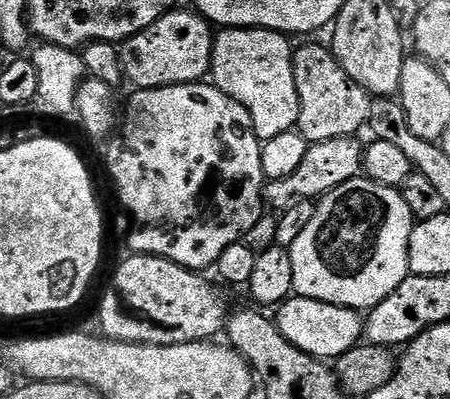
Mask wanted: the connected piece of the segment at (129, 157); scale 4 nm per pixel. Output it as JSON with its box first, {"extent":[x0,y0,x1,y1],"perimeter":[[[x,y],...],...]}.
{"extent":[104,80,266,272],"perimeter":[[[201,80],[198,82],[174,82],[171,86],[150,86],[135,91],[136,95],[128,102],[128,111],[124,114],[124,123],[107,139],[108,151],[104,154],[104,162],[108,165],[108,174],[116,185],[116,194],[122,205],[128,209],[132,217],[132,231],[128,234],[129,251],[132,254],[153,254],[159,258],[170,260],[188,270],[204,272],[207,266],[215,267],[222,252],[235,242],[243,239],[247,232],[262,216],[264,209],[263,188],[266,184],[262,168],[262,140],[252,127],[250,112],[238,100],[234,100],[226,92],[219,90],[214,84]]]}

